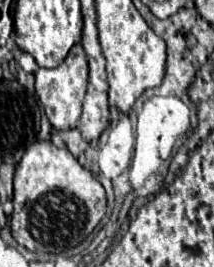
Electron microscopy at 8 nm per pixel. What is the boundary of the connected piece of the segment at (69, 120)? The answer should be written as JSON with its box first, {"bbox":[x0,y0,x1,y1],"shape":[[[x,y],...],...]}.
{"bbox":[35,43,87,129],"shape":[[[81,43],[73,45],[67,59],[55,67],[55,69],[39,69],[35,73],[35,89],[37,89],[37,95],[39,95],[39,101],[43,103],[45,107],[45,115],[47,119],[51,121],[51,125],[55,129],[71,129],[71,127],[77,127],[77,121],[81,117],[81,103],[83,103],[83,95],[85,95],[85,89],[87,89],[87,57],[85,57],[85,51],[81,47]]]}

